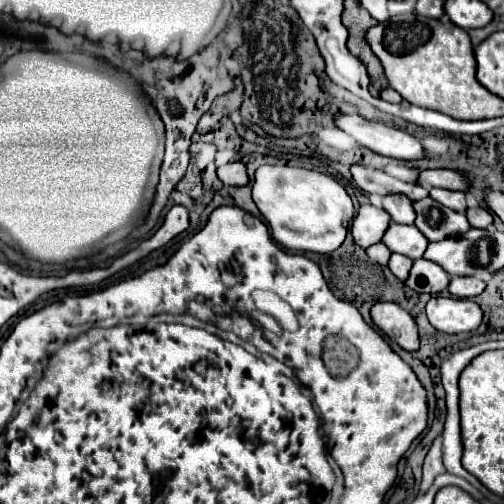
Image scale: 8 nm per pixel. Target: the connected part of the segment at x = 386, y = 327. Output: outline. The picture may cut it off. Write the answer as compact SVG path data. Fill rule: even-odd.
M375 303L371 307L373 323L399 347L407 351L419 349L419 327L415 319L397 303Z

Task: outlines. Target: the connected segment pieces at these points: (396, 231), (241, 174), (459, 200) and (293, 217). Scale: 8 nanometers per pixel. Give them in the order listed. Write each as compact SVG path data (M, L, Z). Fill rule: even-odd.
M399 223L389 225L383 243L391 249L391 253L407 255L413 261L421 259L429 245L425 235L421 235L421 231L417 231L415 225L399 225Z
M233 161L233 163L219 167L217 175L225 185L245 185L247 183L247 169L243 161Z
M433 187L433 189L429 191L429 195L431 195L433 199L437 199L441 205L451 207L451 209L455 209L455 211L461 211L461 213L463 213L463 211L467 209L467 203L465 203L465 193Z
M281 165L259 167L255 173L253 201L269 221L273 239L291 251L331 253L345 241L349 223L353 221L353 203L347 191L333 177L309 169Z

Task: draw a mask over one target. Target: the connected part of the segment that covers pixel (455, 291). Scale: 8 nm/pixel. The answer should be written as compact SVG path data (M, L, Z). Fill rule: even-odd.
M453 277L451 283L449 283L449 291L453 297L463 297L463 299L469 299L469 297L475 297L479 293L483 293L485 289L485 283L477 277Z

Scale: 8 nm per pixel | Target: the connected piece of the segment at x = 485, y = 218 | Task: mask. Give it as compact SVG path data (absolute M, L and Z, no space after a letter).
M469 207L469 209L465 211L465 215L467 215L471 227L477 227L477 229L485 229L485 227L491 225L491 221L493 221L491 213L489 213L487 209L483 209L483 207Z

